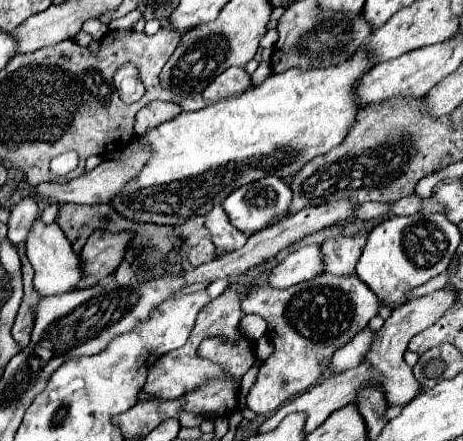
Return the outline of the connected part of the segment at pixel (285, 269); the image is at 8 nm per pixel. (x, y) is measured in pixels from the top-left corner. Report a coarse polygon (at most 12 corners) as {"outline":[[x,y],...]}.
{"outline":[[320,246],[292,250],[268,276],[272,288],[290,288],[320,274]]}

